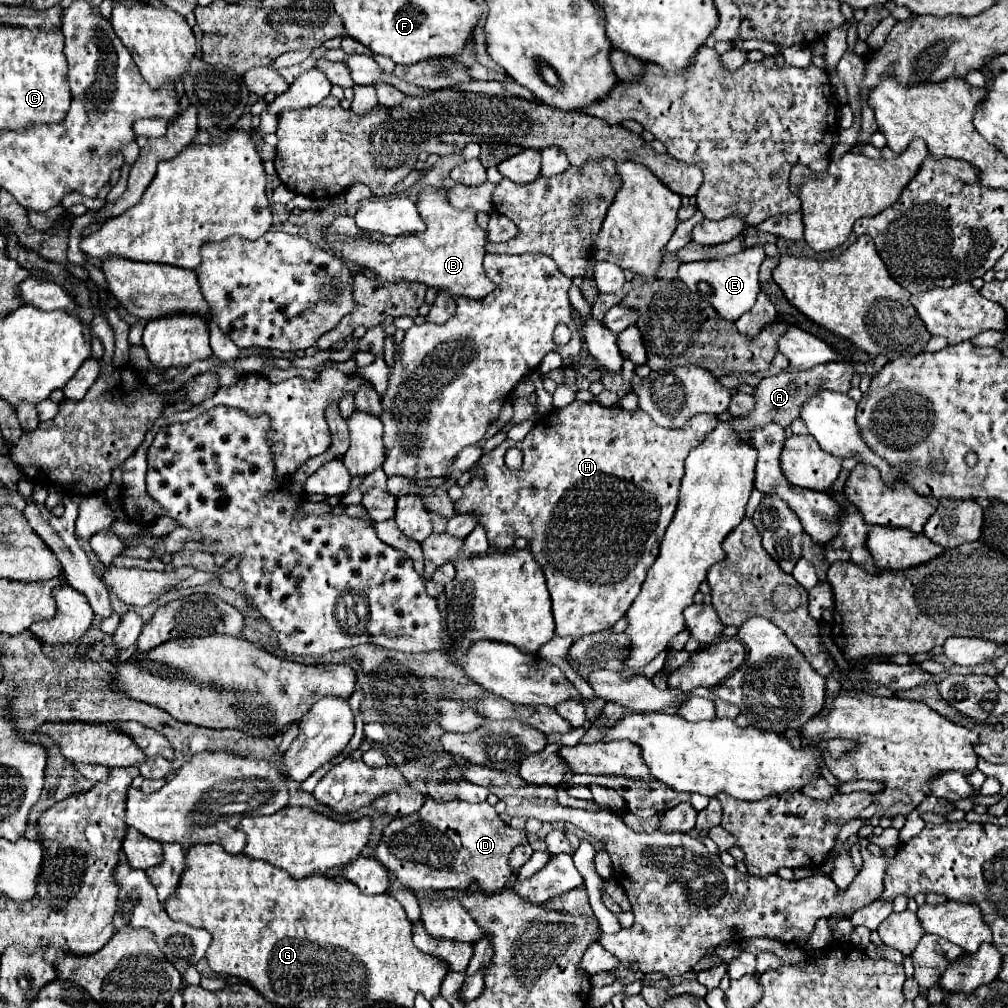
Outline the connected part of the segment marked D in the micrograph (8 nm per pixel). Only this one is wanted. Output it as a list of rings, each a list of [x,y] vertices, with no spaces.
[[[426,798],[424,806],[416,814],[396,818],[386,826],[374,858],[382,862],[408,890],[452,888],[492,894],[510,886],[512,872],[508,868],[508,856],[524,842],[528,842],[528,832],[514,830],[488,802],[436,802]]]

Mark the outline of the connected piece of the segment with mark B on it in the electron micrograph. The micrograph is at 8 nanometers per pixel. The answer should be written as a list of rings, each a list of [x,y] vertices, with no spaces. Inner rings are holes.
[[[424,188],[418,200],[418,212],[426,222],[426,232],[412,236],[398,236],[390,246],[370,242],[350,216],[338,216],[330,228],[322,230],[322,240],[342,258],[358,262],[358,266],[372,270],[378,278],[388,282],[420,282],[438,292],[464,298],[484,298],[494,292],[494,282],[484,274],[484,244],[486,232],[476,224],[476,212],[456,210],[448,204],[444,188]]]

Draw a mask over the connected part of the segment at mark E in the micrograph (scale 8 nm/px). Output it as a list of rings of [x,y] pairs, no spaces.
[[[762,246],[756,248],[746,248],[740,254],[728,256],[724,260],[706,260],[706,262],[688,262],[682,264],[678,270],[678,278],[692,290],[692,292],[700,292],[704,288],[710,290],[710,304],[714,306],[714,310],[730,322],[736,322],[742,314],[746,314],[754,302],[756,296],[760,294],[760,282],[758,282],[758,270],[760,264],[764,262],[766,252]]]

